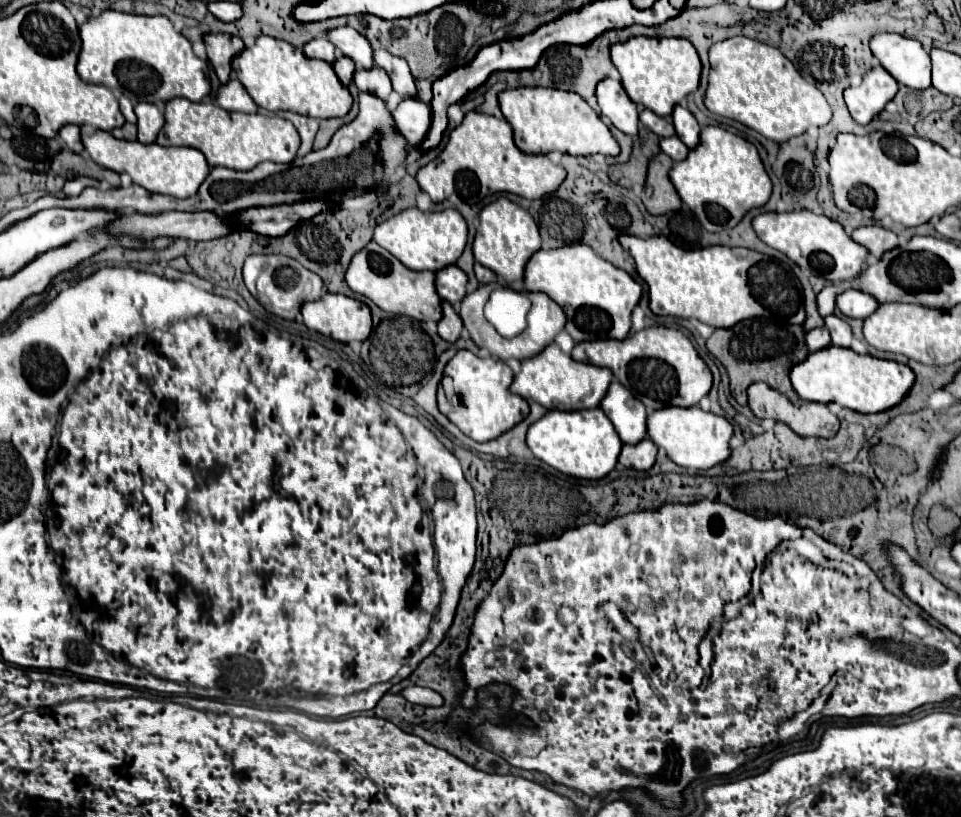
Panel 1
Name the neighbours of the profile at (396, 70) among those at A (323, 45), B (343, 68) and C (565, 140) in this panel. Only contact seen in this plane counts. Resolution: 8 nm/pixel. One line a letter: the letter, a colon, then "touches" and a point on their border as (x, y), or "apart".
A: apart
B: apart
C: apart

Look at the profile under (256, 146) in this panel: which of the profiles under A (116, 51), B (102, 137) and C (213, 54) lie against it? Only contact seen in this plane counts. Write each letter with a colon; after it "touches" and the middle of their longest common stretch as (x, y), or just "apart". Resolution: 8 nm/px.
A: touches (181, 97)
B: touches (187, 146)
C: apart

